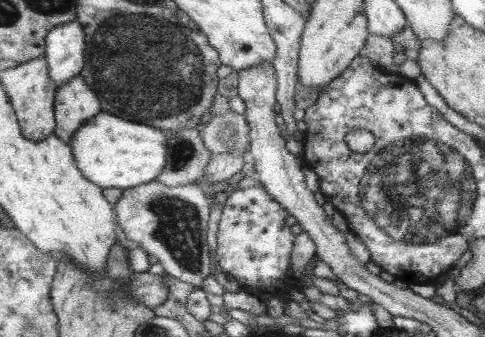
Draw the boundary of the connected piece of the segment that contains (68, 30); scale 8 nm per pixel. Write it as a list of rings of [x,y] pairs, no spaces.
[[[78,20],[64,23],[50,31],[47,41],[46,59],[50,78],[54,83],[65,86],[78,77],[86,67],[86,30]]]

